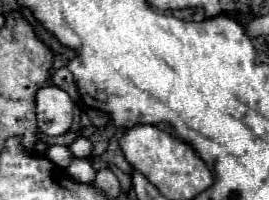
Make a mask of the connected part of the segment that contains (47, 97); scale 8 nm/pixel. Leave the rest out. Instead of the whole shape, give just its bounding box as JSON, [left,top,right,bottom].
[37,85,73,135]

